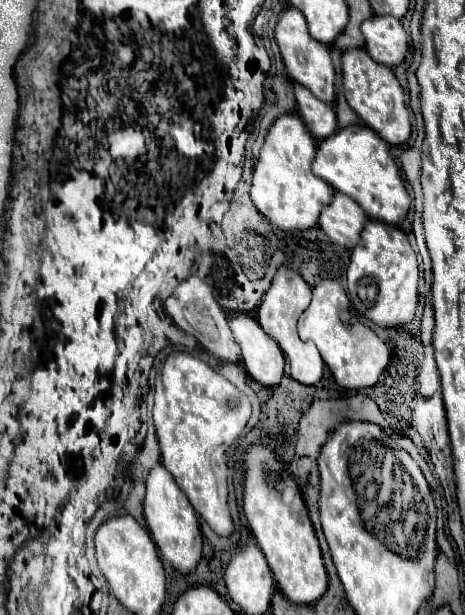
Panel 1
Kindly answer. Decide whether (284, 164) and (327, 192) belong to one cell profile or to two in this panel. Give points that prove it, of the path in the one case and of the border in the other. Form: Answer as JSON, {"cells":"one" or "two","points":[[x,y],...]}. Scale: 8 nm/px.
{"cells":"one","points":[[303,180]]}

